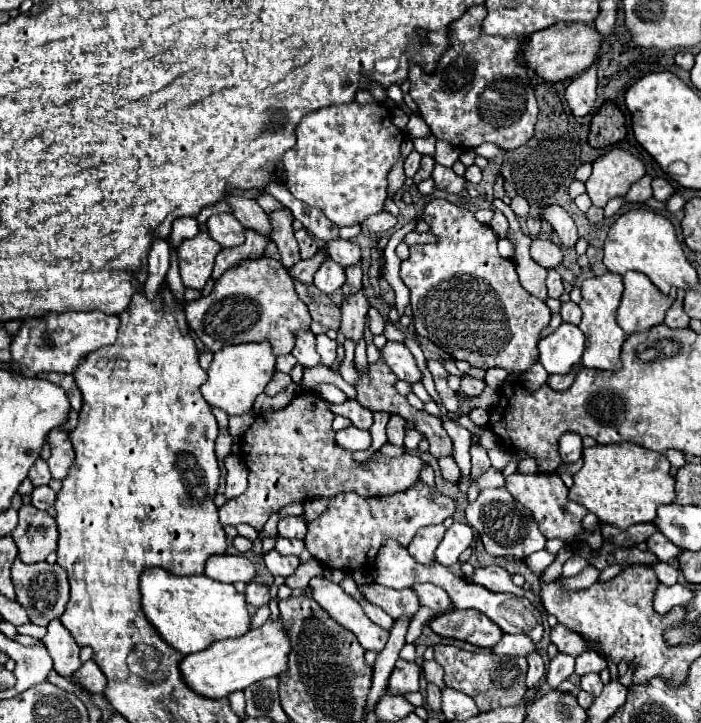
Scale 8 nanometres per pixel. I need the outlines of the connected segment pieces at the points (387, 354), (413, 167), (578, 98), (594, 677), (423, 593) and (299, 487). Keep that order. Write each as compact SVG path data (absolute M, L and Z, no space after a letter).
M389 340L381 348L381 358L385 360L385 364L393 370L393 374L399 380L405 380L409 384L421 380L421 372L417 370L415 358L411 356L411 352L407 350L407 346L403 342L391 342Z
M411 152L411 154L405 158L405 176L407 176L407 178L413 178L413 176L415 176L415 172L419 170L419 162L421 162L419 152Z
M599 58L577 78L571 80L571 84L565 88L565 100L567 106L571 108L573 116L585 116L593 108L593 102L597 98L597 68L599 68Z
M585 674L585 676L581 678L581 688L583 688L585 692L589 692L591 696L599 696L601 690L603 690L603 682L601 682L599 674Z
M415 584L413 590L419 596L419 602L431 610L445 612L451 606L451 598L447 596L447 592L443 592L443 588L435 586L435 584Z
M303 390L285 408L255 418L241 438L241 458L249 470L249 488L219 508L223 526L245 522L261 530L267 518L287 504L327 498L339 492L357 492L359 496L395 494L419 480L423 460L409 452L391 458L375 450L365 462L357 462L353 450L345 450L337 444L331 428L335 414L329 406L331 404L317 392Z

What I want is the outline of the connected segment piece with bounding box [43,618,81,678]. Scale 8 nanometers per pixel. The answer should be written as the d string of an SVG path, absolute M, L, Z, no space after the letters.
M59 618L51 620L51 624L47 628L49 628L49 632L45 634L43 642L45 642L45 646L53 658L53 668L61 676L69 678L81 666L79 646L75 644L71 632L67 632L67 628L63 628Z

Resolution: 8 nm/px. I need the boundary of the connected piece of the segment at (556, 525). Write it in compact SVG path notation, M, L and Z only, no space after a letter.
M511 474L505 478L507 480L507 490L509 494L523 504L527 510L531 510L539 530L547 540L559 538L567 544L575 544L577 538L583 534L583 518L587 516L587 508L579 506L577 502L571 502L567 498L569 488L557 474Z

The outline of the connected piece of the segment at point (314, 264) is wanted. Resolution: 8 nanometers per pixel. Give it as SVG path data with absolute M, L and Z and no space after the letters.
M323 250L321 252L317 252L313 258L309 258L309 260L299 260L297 264L293 264L287 272L293 276L293 280L299 280L301 284L305 284L305 286L309 286L309 284L313 284L313 274L315 274L315 270L319 268L319 264L323 262L325 258L323 258Z

